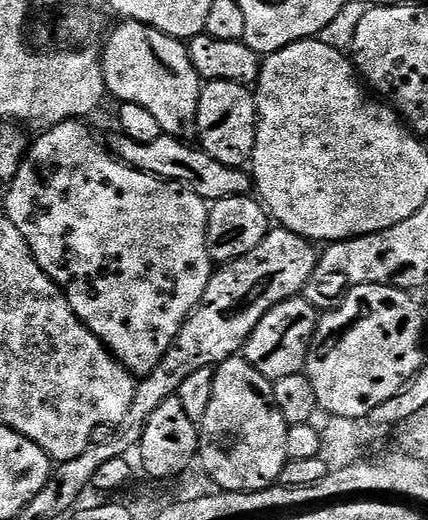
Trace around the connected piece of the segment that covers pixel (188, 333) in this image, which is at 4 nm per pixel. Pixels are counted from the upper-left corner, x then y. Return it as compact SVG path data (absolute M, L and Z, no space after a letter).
M277 225L267 237L263 237L263 241L259 241L259 245L255 245L255 249L251 249L251 253L218 266L200 305L189 315L163 361L159 361L157 368L138 382L135 401L127 417L117 427L117 436L111 445L105 445L109 461L126 458L130 454L128 451L136 452L140 448L151 413L155 413L163 401L174 398L179 385L183 385L195 369L213 367L224 359L234 358L267 312L283 301L298 298L304 292L311 273L315 273L318 254L318 248L310 240Z

